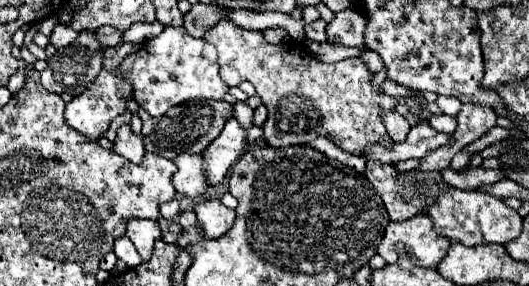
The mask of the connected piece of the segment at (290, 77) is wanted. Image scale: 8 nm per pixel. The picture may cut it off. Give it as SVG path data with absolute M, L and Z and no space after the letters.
M229 20L217 22L211 30L205 32L203 38L217 48L219 72L227 84L239 84L243 80L249 80L255 86L257 94L261 96L269 112L263 124L263 132L265 132L263 138L267 140L269 146L287 148L295 144L307 144L315 140L317 136L325 136L331 142L335 142L339 148L343 148L345 152L363 154L363 150L369 144L391 144L391 138L379 118L379 108L395 108L395 98L385 96L385 94L375 94L371 86L373 74L367 70L361 58L345 58L341 62L327 64L327 62L313 58L309 50L305 54L301 44L295 40L285 40L281 44L267 46L267 40L263 38L261 32L243 30Z

